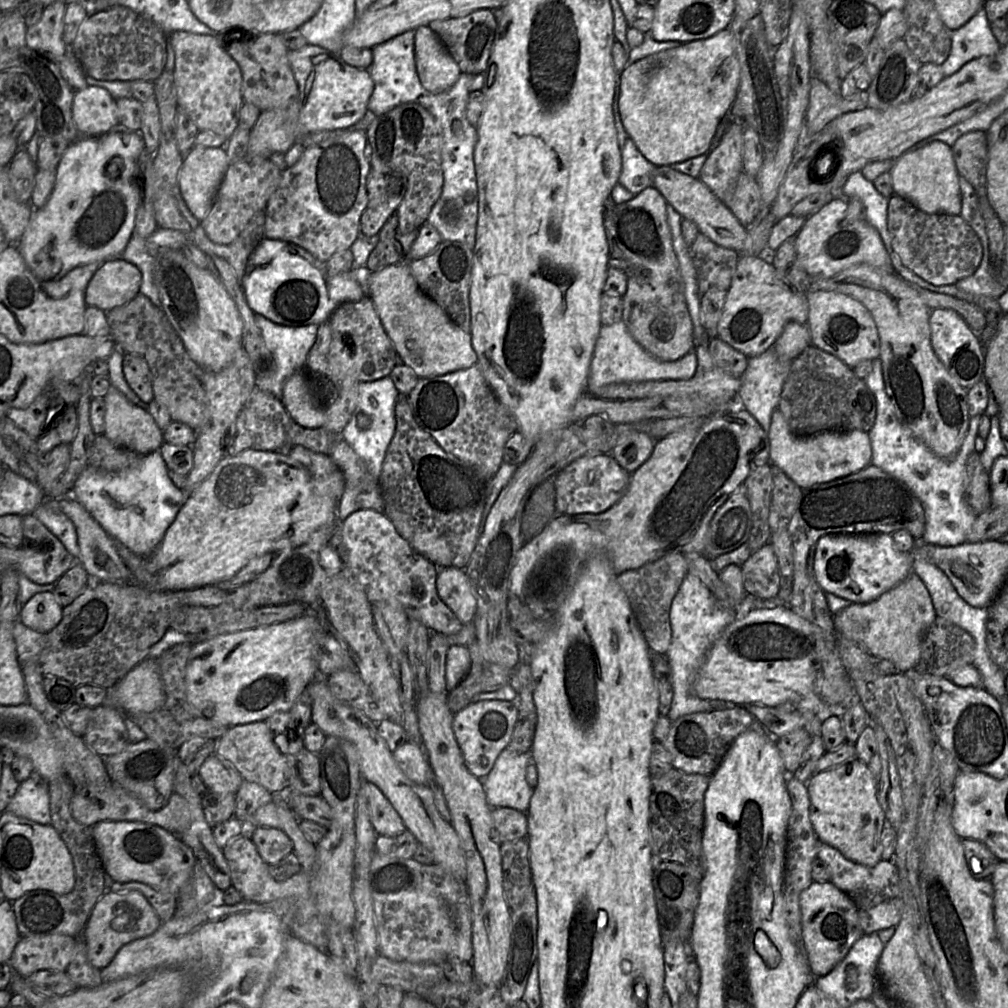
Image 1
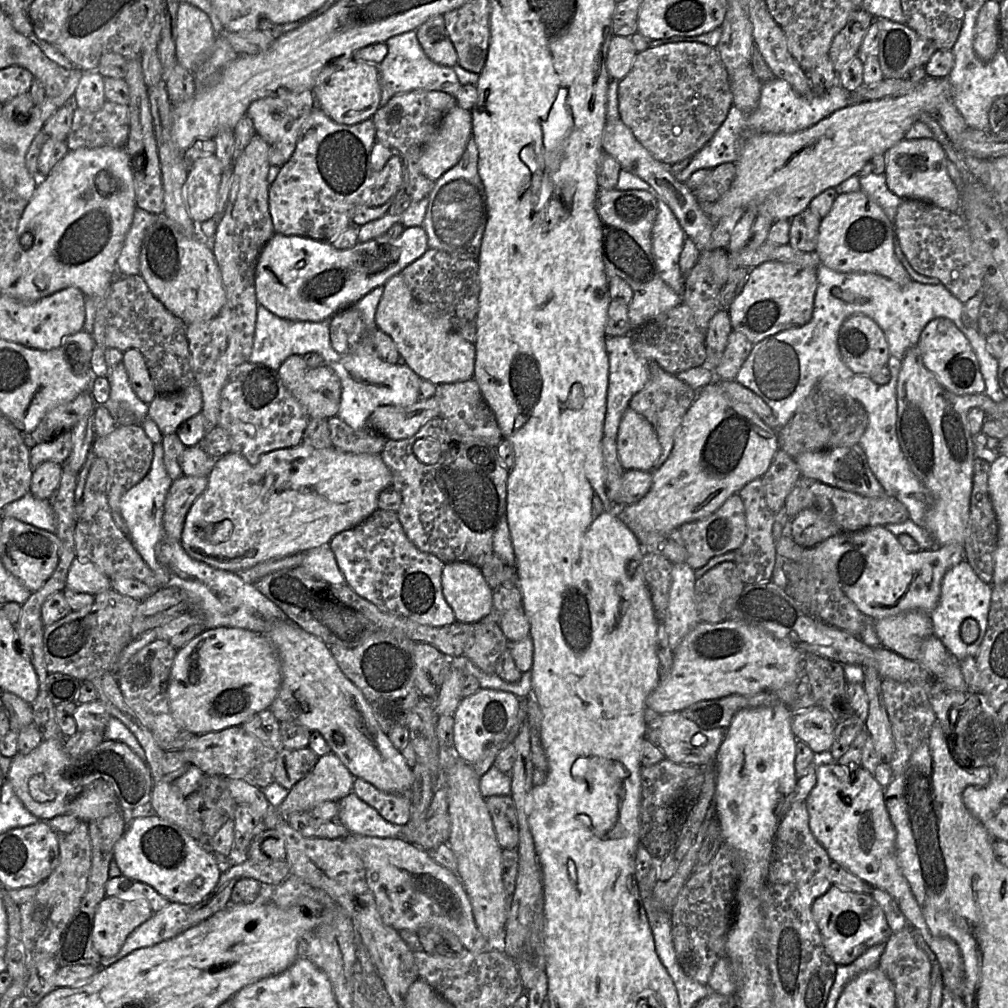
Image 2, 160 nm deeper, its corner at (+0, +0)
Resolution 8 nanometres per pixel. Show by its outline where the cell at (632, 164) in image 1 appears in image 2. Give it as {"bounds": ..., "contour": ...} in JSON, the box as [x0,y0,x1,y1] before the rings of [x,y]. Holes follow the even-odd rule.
{"bounds":[672,77,853,183],"contour":[[[774,77],[761,83],[759,104],[751,114],[744,114],[732,105],[712,139],[690,159],[684,169],[672,172],[677,181],[685,183],[699,169],[714,169],[724,163],[734,163],[739,159],[742,147],[750,137],[760,133],[792,134],[804,130],[833,112],[853,104],[851,93],[839,84],[835,84],[823,95],[802,96],[797,94],[785,80]]]}

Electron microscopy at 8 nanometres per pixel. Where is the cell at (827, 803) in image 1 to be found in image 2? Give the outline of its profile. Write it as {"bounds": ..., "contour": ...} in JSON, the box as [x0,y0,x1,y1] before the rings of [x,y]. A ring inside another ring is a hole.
{"bounds":[806,762,965,998],"contour":[[[833,762],[817,766],[817,781],[806,799],[809,826],[816,840],[835,861],[873,887],[886,891],[899,905],[906,919],[926,939],[941,966],[944,986],[961,998],[965,971],[955,941],[931,934],[922,910],[904,877],[896,856],[896,831],[885,803],[884,788],[863,766],[846,767]]]}

